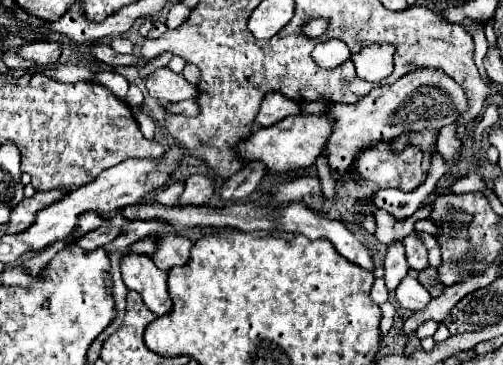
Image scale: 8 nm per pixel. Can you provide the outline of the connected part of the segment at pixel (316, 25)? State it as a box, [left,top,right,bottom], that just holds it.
[301,18,327,38]

